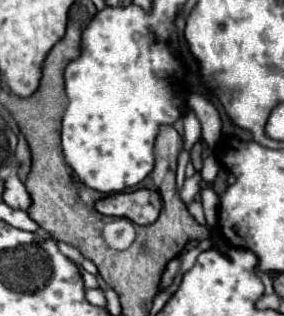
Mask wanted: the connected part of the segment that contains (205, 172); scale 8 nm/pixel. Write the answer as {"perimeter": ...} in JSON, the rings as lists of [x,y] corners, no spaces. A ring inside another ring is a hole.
{"perimeter":[[[210,155],[210,157],[206,157],[204,159],[204,167],[202,167],[202,171],[200,171],[200,175],[202,175],[202,179],[206,181],[206,183],[212,183],[214,179],[216,179],[216,175],[218,175],[218,163],[216,163],[216,159]]]}

